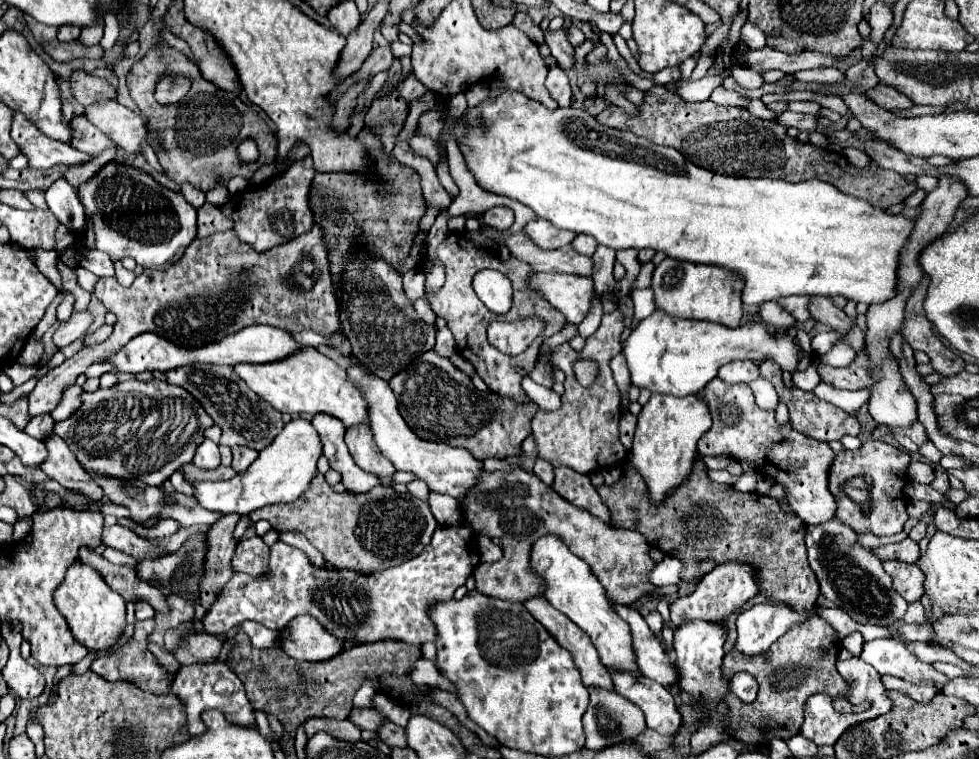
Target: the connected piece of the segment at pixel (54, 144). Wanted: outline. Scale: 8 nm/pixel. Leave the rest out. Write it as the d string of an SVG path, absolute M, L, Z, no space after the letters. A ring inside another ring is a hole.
M13 113L11 123L11 139L17 143L19 151L29 159L29 167L49 169L55 165L71 165L83 163L87 155L75 151L69 143L51 139L43 135L35 123L31 123L23 113Z

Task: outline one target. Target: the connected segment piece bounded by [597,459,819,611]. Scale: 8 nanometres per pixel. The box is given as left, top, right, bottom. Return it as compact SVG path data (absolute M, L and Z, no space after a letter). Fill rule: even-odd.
M697 459L691 471L691 479L687 479L687 483L683 483L681 487L677 487L663 505L659 507L651 507L651 503L647 503L645 497L645 487L643 487L643 479L639 479L637 471L627 471L613 487L599 487L597 489L603 503L609 507L611 517L613 517L613 527L623 527L623 529L635 529L641 535L645 535L645 539L649 541L651 547L661 549L665 555L671 557L679 557L683 561L689 563L683 579L691 581L697 575L697 561L703 557L711 557L717 563L725 563L729 559L747 559L751 563L755 563L759 567L759 585L761 585L761 593L769 599L781 601L791 605L793 609L799 611L809 611L809 607L815 605L817 597L819 597L819 583L817 577L813 573L813 569L809 567L807 561L807 551L805 551L805 541L799 533L799 529L803 529L805 535L805 525L797 515L787 515L787 525L779 525L779 521L783 517L779 517L779 513L773 517L773 509L771 505L761 505L759 501L729 501L729 485L721 485L715 483L713 479L709 479L707 475L707 465Z

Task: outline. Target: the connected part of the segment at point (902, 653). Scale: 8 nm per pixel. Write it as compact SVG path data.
M873 639L865 641L861 659L869 665L873 665L881 675L895 675L903 677L905 681L919 683L923 679L931 679L937 683L937 689L943 689L943 683L947 683L947 677L935 671L929 663L921 663L915 659L913 653L909 653L899 641L893 639Z

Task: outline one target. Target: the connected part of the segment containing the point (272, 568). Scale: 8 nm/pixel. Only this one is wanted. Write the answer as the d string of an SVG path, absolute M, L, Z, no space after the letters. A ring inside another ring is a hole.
M467 523L439 527L423 553L403 565L373 571L369 575L353 569L317 567L303 551L277 541L271 547L267 573L253 577L233 571L201 623L207 633L227 639L227 635L245 619L263 623L269 629L281 629L295 615L307 613L345 643L357 641L357 645L361 645L375 641L399 641L407 645L421 645L435 641L435 629L427 619L427 605L451 599L455 589L473 573L475 565L475 533ZM469 537L473 537L473 551Z

